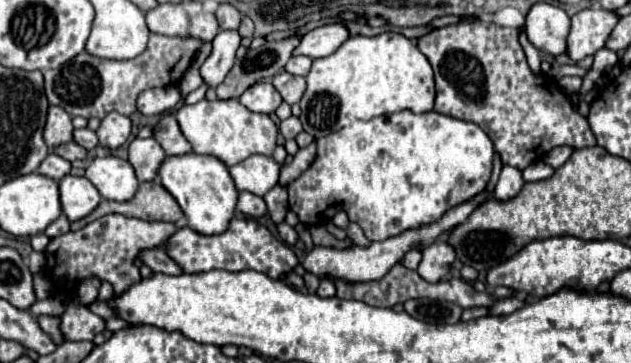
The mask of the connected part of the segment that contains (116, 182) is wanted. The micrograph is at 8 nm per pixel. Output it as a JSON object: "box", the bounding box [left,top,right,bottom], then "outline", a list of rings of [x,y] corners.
{"box":[84,156,138,202],"outline":[[[116,156],[94,158],[84,174],[106,200],[126,202],[136,194],[138,180],[134,176],[134,168],[128,160],[120,160]]]}

